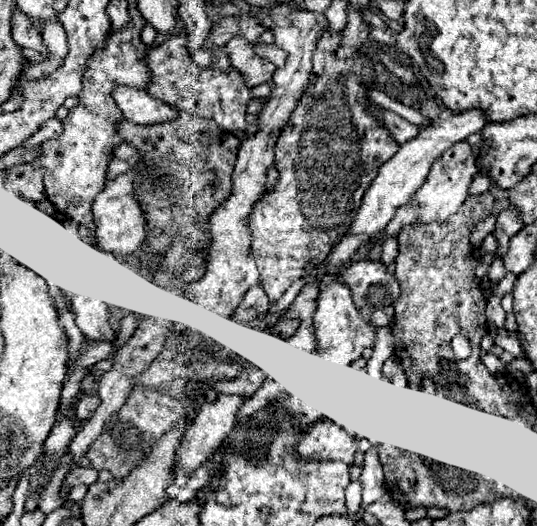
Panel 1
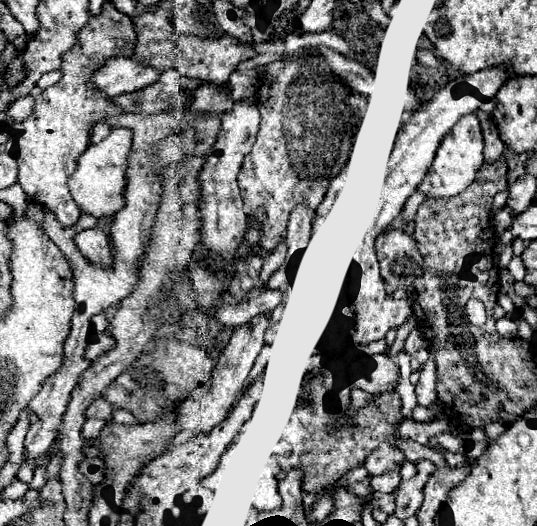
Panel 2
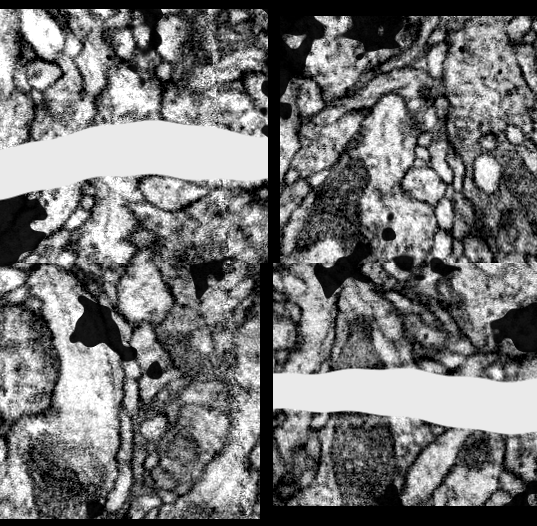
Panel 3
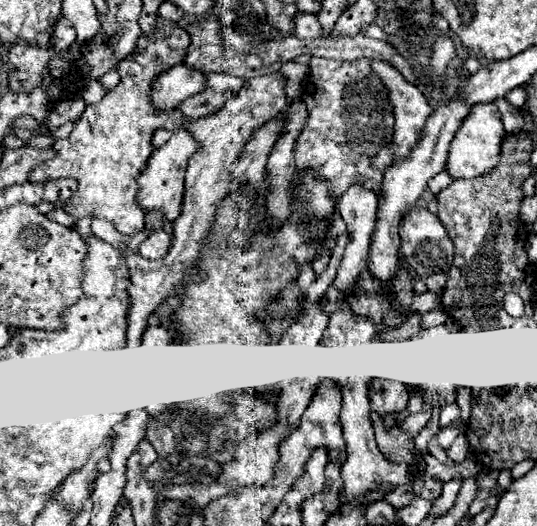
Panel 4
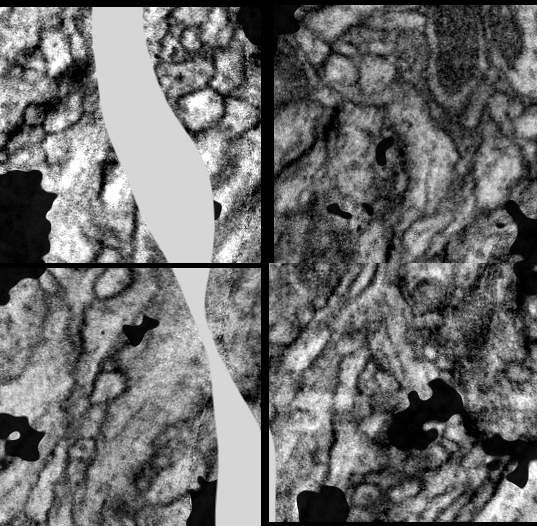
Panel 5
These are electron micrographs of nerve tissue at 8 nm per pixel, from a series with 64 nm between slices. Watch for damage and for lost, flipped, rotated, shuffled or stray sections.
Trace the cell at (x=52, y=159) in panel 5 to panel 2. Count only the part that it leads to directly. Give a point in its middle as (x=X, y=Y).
(x=48, y=146)

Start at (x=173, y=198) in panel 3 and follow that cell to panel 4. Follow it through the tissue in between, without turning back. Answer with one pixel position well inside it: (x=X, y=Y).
(x=173, y=86)

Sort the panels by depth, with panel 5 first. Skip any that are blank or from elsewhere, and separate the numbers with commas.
5, 4, 2, 1, 3

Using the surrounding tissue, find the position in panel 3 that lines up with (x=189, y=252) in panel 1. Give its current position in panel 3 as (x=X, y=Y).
(x=225, y=299)

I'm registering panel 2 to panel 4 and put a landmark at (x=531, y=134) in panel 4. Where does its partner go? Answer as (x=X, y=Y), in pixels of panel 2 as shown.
(x=508, y=143)

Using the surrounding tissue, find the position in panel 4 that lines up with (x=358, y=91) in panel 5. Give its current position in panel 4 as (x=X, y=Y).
(x=329, y=47)

